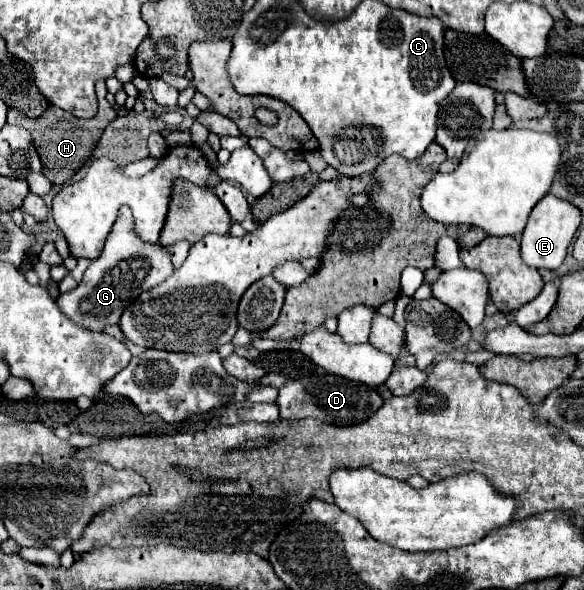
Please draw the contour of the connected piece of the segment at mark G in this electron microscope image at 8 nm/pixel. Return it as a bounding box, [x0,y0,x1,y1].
[58,210,174,332]

